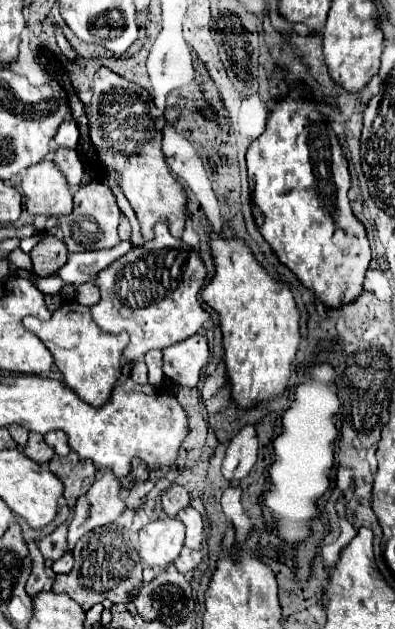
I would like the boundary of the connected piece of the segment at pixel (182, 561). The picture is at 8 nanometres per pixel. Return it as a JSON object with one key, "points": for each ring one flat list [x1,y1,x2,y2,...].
{"points":[[183,547,181,555,175,559,173,565,175,565,181,573,187,573,187,571,195,569,195,567,201,563,201,559,203,559,203,555,201,555,199,551,193,551,193,549,189,549,189,547]]}

